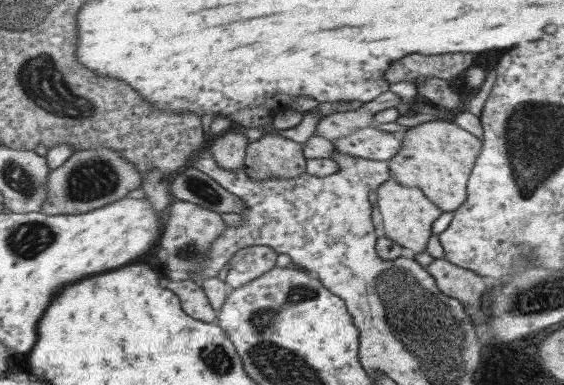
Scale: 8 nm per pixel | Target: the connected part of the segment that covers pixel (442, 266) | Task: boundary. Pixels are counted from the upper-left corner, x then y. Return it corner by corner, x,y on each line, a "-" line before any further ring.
445,257
434,259
425,268
432,273
432,276
435,276
442,292
462,300
468,306
468,312
472,316
482,314
480,311
480,296
486,290
478,273
452,264

